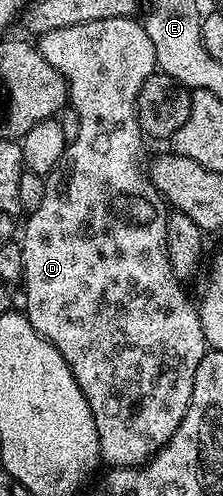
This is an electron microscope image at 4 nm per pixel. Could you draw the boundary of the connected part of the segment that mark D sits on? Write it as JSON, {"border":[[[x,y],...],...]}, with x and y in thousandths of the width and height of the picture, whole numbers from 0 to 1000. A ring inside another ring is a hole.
{"border":[[[516,34],[511,38],[439,38],[435,42],[372,42],[345,50],[283,50],[256,58],[233,56],[224,63],[175,69],[170,97],[188,119],[206,119],[206,127],[224,127],[224,135],[242,135],[242,143],[260,143],[287,153],[287,165],[305,169],[305,204],[314,212],[341,218],[341,276],[309,282],[300,296],[287,298],[278,321],[260,321],[260,329],[242,337],[242,345],[220,349],[206,359],[206,395],[188,399],[188,417],[170,417],[148,429],[121,431],[117,444],[99,454],[99,484],[85,488],[90,504],[99,506],[99,522],[108,524],[108,556],[99,560],[99,577],[108,575],[108,617],[103,629],[117,633],[130,651],[152,659],[152,667],[170,667],[170,675],[188,675],[202,683],[251,702],[278,716],[278,724],[296,724],[296,732],[314,740],[314,748],[332,756],[332,764],[350,772],[350,780],[368,788],[368,796],[386,796],[386,804],[404,813],[404,829],[422,837],[422,861],[439,861],[439,893],[448,895],[448,927],[471,940],[534,942],[543,946],[587,946],[623,942],[682,927],[753,887],[780,877],[780,869],[798,869],[798,861],[816,853],[816,845],[843,827],[843,815],[861,802],[870,788],[870,756],[888,748],[888,732],[906,732],[924,710],[924,690],[915,669],[906,667],[906,651],[897,649],[897,625],[852,601],[825,593],[830,577],[780,554],[780,546],[762,538],[762,522],[744,506],[744,450],[753,448],[758,415],[722,397],[709,383],[691,379],[677,363],[623,341],[628,333],[628,266],[637,254],[610,232],[610,202],[637,183],[637,167],[655,167],[655,159],[677,147],[704,145],[700,113],[691,111],[691,87],[673,87],[673,71],[655,71],[641,48],[623,40],[587,34]]]}

